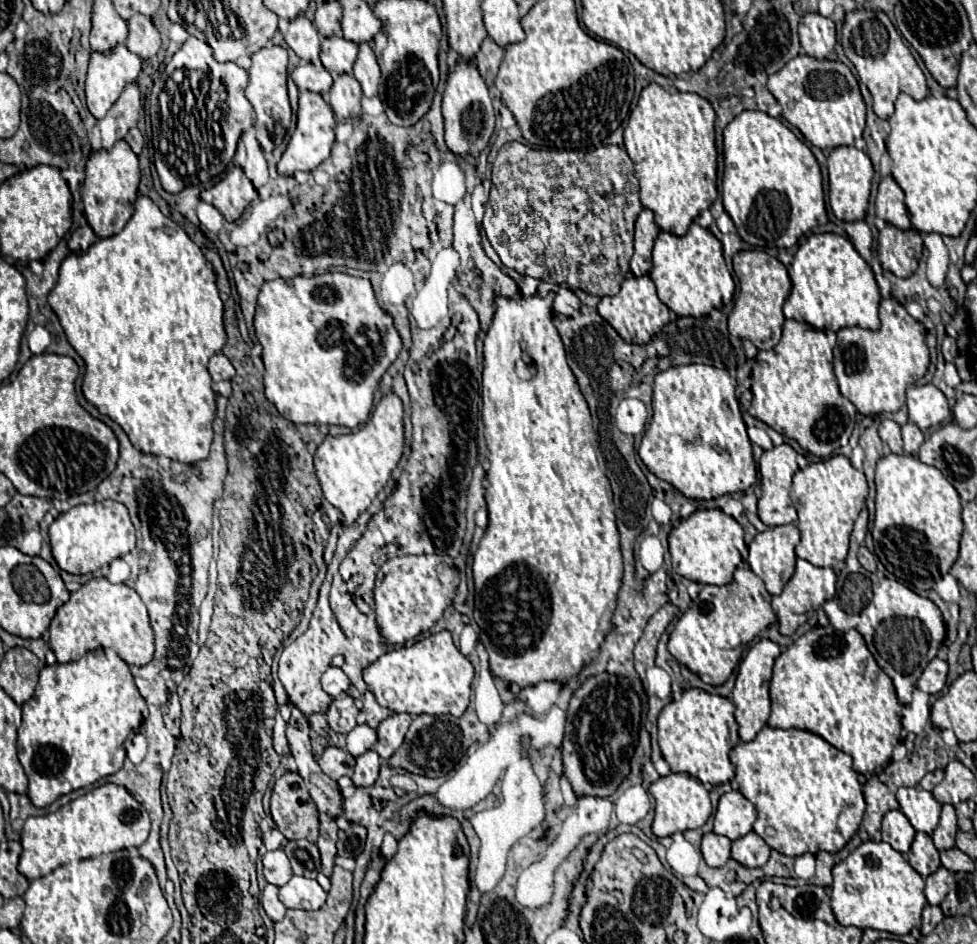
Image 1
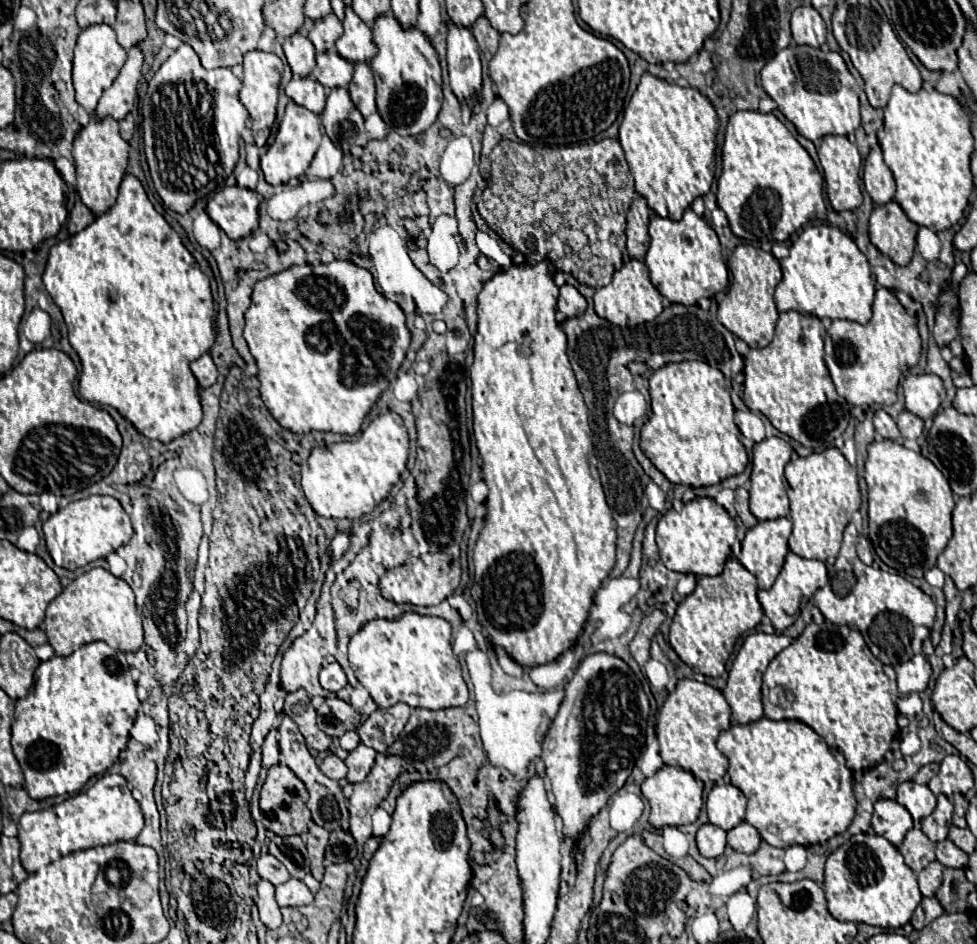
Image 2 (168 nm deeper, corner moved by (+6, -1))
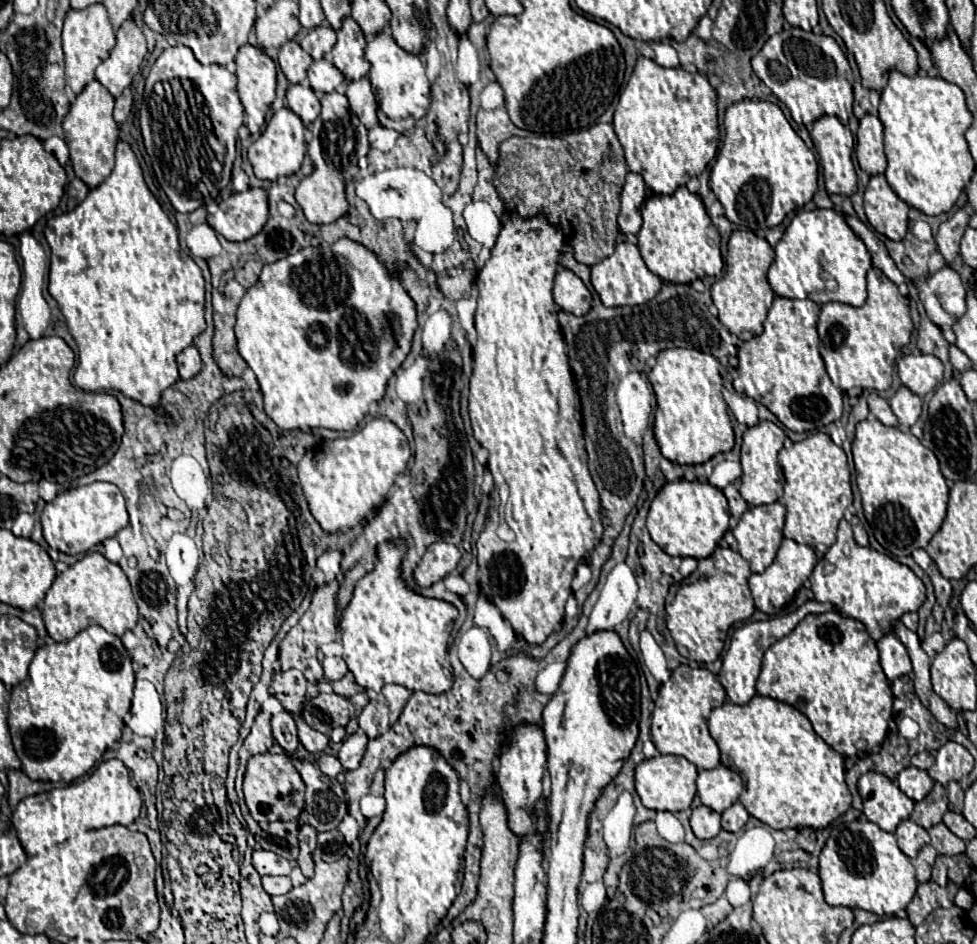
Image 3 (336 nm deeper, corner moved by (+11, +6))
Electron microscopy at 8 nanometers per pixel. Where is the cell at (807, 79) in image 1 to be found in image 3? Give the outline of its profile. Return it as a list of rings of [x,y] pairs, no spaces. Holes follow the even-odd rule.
[[[791,27],[769,37],[763,49],[751,59],[755,75],[787,105],[791,117],[811,129],[813,121],[823,115],[835,115],[843,123],[851,115],[853,103],[853,71],[837,41],[827,35],[807,33]]]

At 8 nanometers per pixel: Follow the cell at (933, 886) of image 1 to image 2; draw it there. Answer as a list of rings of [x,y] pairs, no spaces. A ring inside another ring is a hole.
[[[934,860],[930,862],[920,874],[918,874],[918,884],[920,884],[920,892],[926,898],[932,898],[936,894],[936,890],[940,888],[943,879],[944,866]]]

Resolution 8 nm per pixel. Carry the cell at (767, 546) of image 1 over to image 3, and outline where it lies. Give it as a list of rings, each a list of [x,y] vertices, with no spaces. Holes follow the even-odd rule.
[[[779,501],[749,507],[741,515],[733,535],[739,543],[741,557],[749,563],[753,573],[761,573],[773,563],[783,539],[783,521],[785,507]]]

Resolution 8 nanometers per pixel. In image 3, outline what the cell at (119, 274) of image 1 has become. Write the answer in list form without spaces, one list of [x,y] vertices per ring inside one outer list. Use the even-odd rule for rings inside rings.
[[[117,141],[117,151],[115,151],[115,167],[111,171],[111,175],[97,185],[95,189],[89,191],[89,195],[73,209],[67,211],[63,215],[51,217],[47,221],[45,227],[45,239],[51,247],[51,273],[49,273],[49,293],[51,297],[59,303],[61,313],[67,319],[67,327],[69,333],[75,337],[77,347],[79,347],[79,367],[75,369],[75,383],[77,387],[81,387],[83,391],[111,391],[111,389],[119,389],[121,393],[125,393],[127,397],[139,401],[141,405],[147,407],[157,407],[161,393],[173,385],[179,379],[179,371],[177,371],[177,361],[175,355],[179,351],[183,351],[185,347],[189,347],[193,343],[193,339],[205,331],[205,319],[203,319],[203,297],[205,297],[205,281],[201,275],[201,269],[195,265],[195,261],[185,255],[179,247],[179,239],[177,239],[177,227],[175,223],[167,217],[167,213],[161,209],[161,205],[157,203],[155,195],[149,191],[141,165],[133,153],[133,149],[125,143],[125,141]]]

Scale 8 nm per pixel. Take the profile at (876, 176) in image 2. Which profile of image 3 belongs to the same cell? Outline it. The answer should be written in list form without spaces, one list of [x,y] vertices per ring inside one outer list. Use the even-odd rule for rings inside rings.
[[[867,113],[859,121],[855,153],[857,153],[861,169],[867,171],[869,175],[885,173],[887,159],[883,153],[883,123],[877,115]]]

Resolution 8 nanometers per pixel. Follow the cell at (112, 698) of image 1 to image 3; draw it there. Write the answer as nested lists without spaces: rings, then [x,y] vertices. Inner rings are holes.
[[[99,625],[83,629],[71,641],[39,647],[29,665],[27,679],[13,687],[9,701],[9,729],[23,771],[35,781],[53,783],[71,783],[87,775],[101,755],[121,739],[125,713],[130,710],[133,699],[133,685],[135,675],[127,649],[117,635]]]

